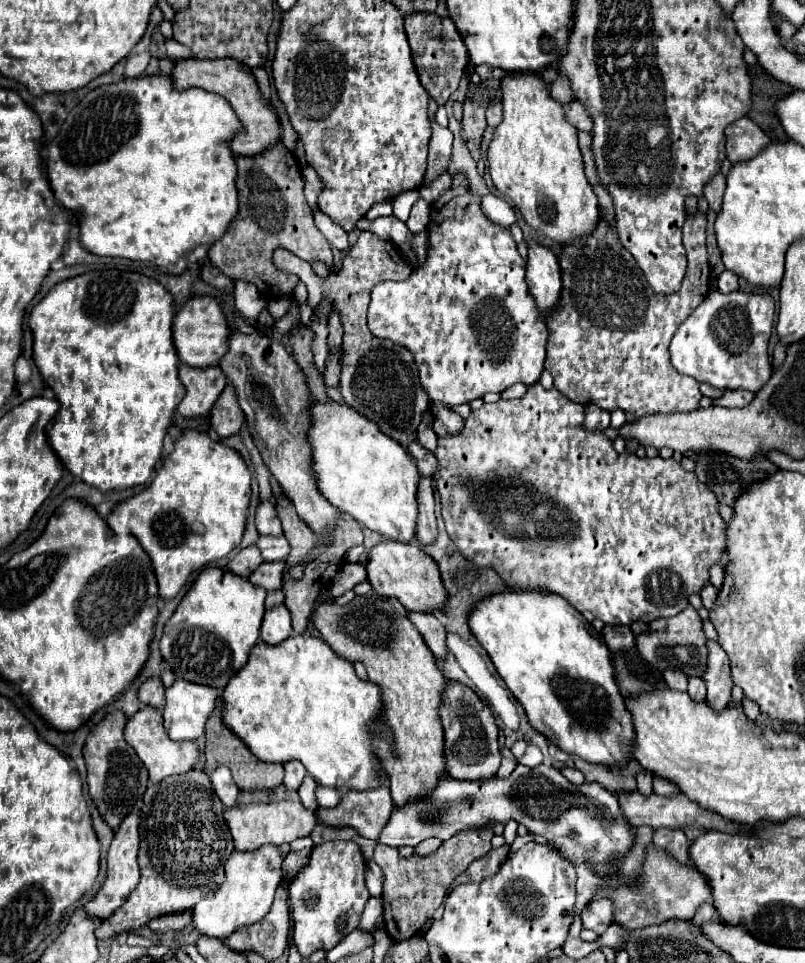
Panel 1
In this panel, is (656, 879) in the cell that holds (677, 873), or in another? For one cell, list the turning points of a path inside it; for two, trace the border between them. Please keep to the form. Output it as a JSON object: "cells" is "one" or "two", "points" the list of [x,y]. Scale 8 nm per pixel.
{"cells":"one","points":[[663,869]]}

